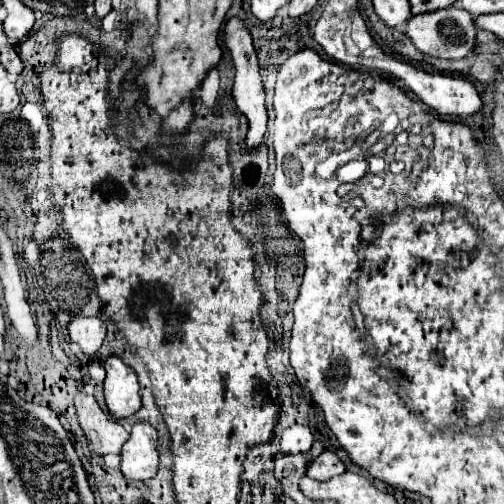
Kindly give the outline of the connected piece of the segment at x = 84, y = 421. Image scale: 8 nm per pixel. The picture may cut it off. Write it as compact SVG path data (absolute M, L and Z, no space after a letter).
M80 392L74 400L78 422L88 438L88 446L96 454L120 454L122 444L128 440L124 426L110 414L102 412L96 398Z

